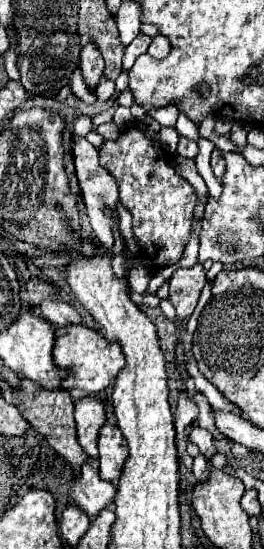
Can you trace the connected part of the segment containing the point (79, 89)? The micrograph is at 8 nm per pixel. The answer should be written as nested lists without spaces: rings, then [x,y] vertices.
[[[77,67],[71,76],[71,90],[77,98],[88,104],[93,104],[96,101],[96,96],[91,96],[92,93],[85,84],[80,67]]]

